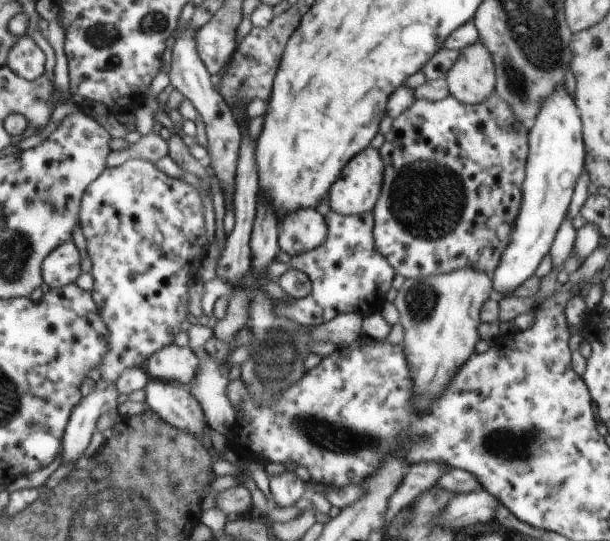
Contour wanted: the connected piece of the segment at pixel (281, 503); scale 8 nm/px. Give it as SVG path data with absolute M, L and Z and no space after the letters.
M291 470L271 476L270 491L276 506L281 508L293 507L293 504L305 494L305 483Z

